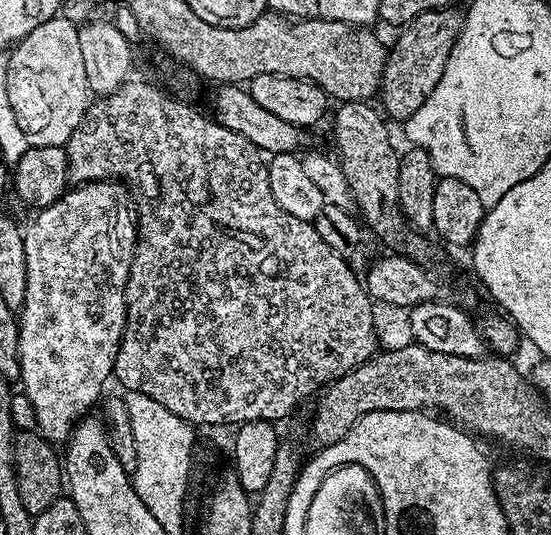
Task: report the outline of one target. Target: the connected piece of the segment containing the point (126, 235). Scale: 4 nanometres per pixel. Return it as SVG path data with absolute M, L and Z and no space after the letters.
M119 180L107 182L85 182L71 187L52 206L45 206L39 211L40 214L28 230L23 231L24 247L26 248L26 300L24 307L18 311L20 323L20 380L19 385L24 386L24 394L32 405L32 414L36 417L35 429L46 441L53 444L67 443L72 437L72 428L89 413L92 405L101 401L105 393L104 385L108 378L113 377L116 369L116 353L120 347L120 341L124 335L124 325L128 323L128 305L124 299L124 289L128 283L128 273L132 257L136 251L136 236L138 233L138 222L134 217L133 207L130 205L130 190Z

